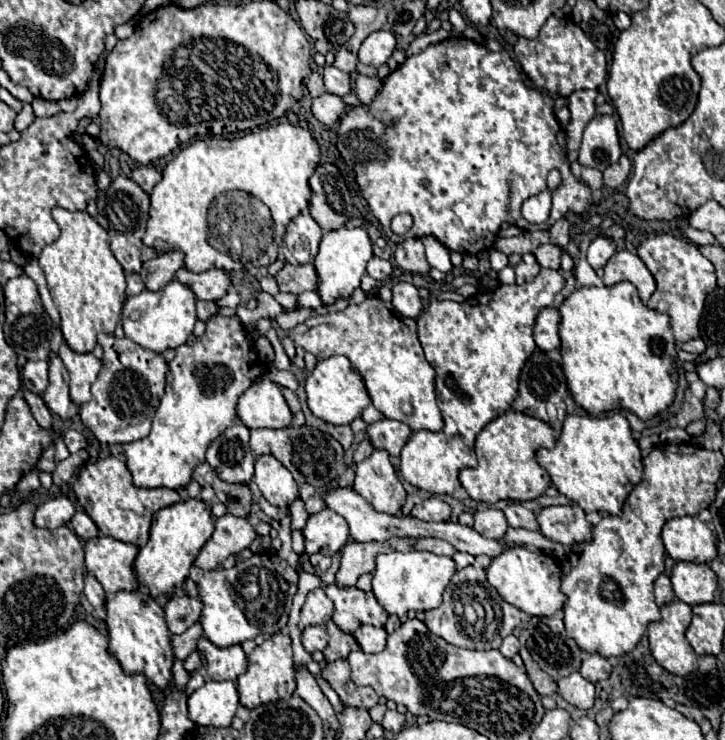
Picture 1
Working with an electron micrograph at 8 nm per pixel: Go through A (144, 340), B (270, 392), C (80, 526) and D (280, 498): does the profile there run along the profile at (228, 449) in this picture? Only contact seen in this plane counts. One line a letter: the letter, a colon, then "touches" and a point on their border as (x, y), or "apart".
A: apart
B: touches (243, 423)
C: apart
D: touches (253, 467)

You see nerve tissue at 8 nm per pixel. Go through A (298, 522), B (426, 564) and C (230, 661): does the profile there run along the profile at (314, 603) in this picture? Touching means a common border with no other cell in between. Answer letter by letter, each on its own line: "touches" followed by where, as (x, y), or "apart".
A: apart
B: apart
C: apart

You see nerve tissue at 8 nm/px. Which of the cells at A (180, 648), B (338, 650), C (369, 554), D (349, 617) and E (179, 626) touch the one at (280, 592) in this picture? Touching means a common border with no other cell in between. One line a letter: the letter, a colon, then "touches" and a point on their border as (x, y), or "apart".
A: touches (201, 626)
B: apart
C: apart
D: apart
E: touches (202, 607)

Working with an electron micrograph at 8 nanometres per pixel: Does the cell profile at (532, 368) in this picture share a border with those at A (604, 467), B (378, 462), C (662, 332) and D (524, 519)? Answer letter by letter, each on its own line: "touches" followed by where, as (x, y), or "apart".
A: touches (562, 425)
B: apart
C: touches (566, 380)
D: apart

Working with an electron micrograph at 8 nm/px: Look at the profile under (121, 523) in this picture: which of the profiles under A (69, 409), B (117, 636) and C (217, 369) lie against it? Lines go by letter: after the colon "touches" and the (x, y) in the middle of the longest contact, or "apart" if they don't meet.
A: apart
B: apart
C: touches (143, 487)

